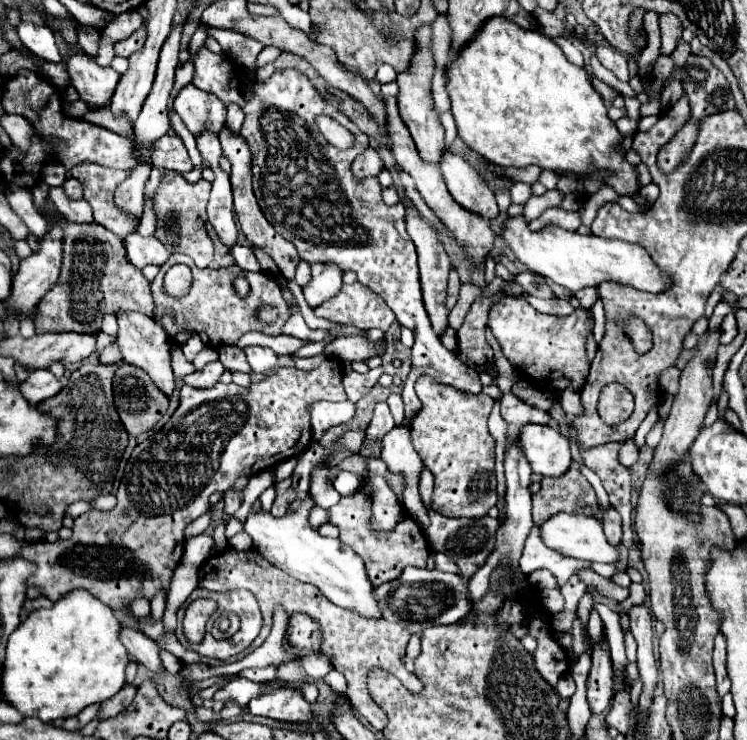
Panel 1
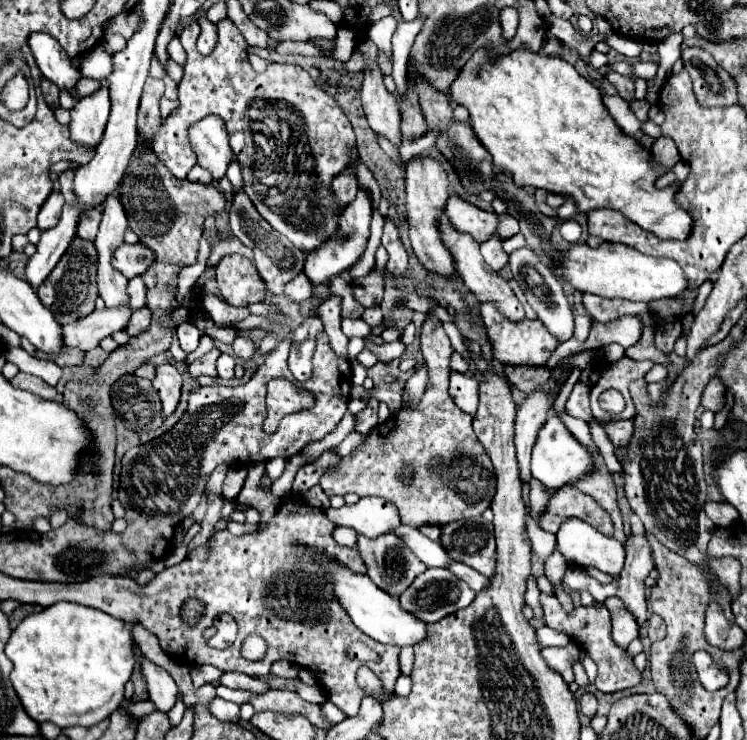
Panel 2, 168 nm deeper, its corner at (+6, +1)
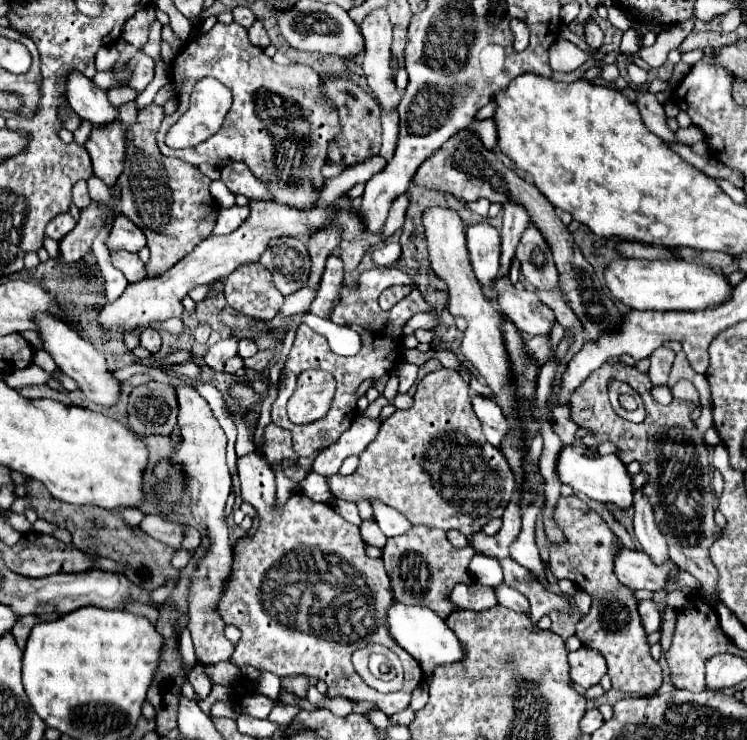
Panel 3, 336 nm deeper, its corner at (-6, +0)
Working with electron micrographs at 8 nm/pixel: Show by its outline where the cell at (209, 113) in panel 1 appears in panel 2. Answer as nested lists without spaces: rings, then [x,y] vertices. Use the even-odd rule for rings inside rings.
[[[206,116],[204,120],[196,122],[188,134],[198,154],[198,164],[212,174],[214,182],[220,182],[226,176],[228,164],[232,162],[232,148],[228,144],[224,120],[218,116]]]

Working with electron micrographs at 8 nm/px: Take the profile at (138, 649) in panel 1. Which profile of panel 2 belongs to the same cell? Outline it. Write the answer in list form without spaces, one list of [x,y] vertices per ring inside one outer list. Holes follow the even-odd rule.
[[[142,658],[142,674],[148,684],[150,700],[160,712],[170,712],[178,700],[178,686],[172,676],[164,668],[152,664],[148,658]]]

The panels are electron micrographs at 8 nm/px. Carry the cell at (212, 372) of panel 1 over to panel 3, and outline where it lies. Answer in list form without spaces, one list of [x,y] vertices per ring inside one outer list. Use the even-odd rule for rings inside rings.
[[[234,337],[222,339],[204,355],[204,363],[214,371],[224,371],[224,363],[238,353],[238,341]]]

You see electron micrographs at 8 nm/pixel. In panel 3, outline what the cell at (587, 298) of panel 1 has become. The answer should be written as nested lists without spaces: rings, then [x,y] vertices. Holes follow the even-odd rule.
[[[680,379],[680,381],[678,381],[678,391],[672,391],[672,395],[678,397],[678,399],[690,399],[690,401],[694,401],[696,405],[700,405],[700,401],[698,401],[698,391],[696,391],[696,387],[692,385],[692,381],[688,381],[688,379]]]

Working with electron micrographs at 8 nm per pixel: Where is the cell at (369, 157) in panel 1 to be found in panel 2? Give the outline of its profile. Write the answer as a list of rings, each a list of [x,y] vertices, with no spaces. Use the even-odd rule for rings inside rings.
[[[352,168],[342,172],[342,174],[338,174],[332,180],[332,192],[336,194],[336,206],[340,206],[340,208],[346,208],[356,198],[358,180],[356,180]]]

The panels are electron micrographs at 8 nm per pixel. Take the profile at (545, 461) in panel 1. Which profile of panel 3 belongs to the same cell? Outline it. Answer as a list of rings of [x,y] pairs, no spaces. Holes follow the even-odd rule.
[[[574,439],[570,445],[564,445],[560,449],[560,455],[556,461],[556,475],[560,483],[572,487],[574,493],[584,493],[590,499],[596,499],[602,503],[614,503],[622,509],[632,505],[634,489],[632,489],[632,479],[626,471],[626,465],[616,455],[600,455],[598,451],[590,451],[582,439]]]

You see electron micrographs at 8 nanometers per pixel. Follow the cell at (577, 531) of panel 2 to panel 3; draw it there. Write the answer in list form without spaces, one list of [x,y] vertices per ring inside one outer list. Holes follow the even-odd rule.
[[[618,547],[614,557],[616,579],[630,589],[648,589],[656,593],[666,587],[670,569],[672,569],[672,563],[662,567],[652,565],[652,561],[648,561],[648,555],[638,549]]]

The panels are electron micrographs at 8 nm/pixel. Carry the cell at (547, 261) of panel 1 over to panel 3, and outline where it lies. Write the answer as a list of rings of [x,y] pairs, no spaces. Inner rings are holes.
[[[616,259],[604,267],[604,283],[614,299],[622,301],[630,309],[654,309],[654,311],[692,311],[720,305],[730,293],[724,275],[714,273],[710,267],[686,263],[684,259]]]

